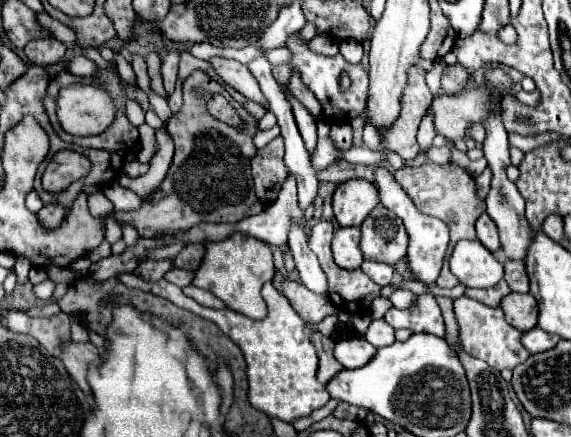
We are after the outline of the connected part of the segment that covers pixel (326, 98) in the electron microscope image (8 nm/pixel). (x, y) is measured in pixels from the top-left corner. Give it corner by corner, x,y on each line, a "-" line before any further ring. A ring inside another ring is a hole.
293,33
285,47
291,51
291,61
285,63
285,65
277,65
273,67
273,77
279,85
289,85
291,81
291,75
293,73
299,73
303,85
307,89
311,89
311,93
315,93
315,97
319,99
323,111
321,115
325,117
327,123
351,123
351,119
355,119
357,115
363,113
365,109
365,97
367,97
367,85
369,85
369,79
367,79
367,69
361,65
361,63
349,63
345,61
343,55
335,55
335,57
325,57
325,55
319,55
315,51
311,51
309,43
305,39
301,39
299,33
-
347,73
347,77
351,79
351,85
347,89
343,89
339,85
339,77

